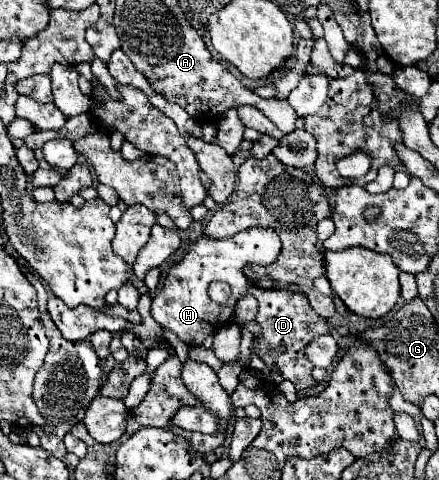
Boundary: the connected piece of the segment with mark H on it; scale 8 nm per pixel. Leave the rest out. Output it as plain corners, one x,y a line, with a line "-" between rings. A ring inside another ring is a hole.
250,228
244,232
238,232
232,238
210,238
200,236
192,246
190,252
184,256
180,264
176,264
166,280
164,288
154,294
152,298
152,318
166,330
174,332
182,342
186,344
202,344
204,336
218,332
218,328
226,326
232,320
230,308
226,304
212,302
208,296
208,286
214,280
224,280
232,286
232,296
240,298
246,294
250,280
244,276
242,268
247,264
266,266
272,264
280,254
280,238
270,228
-
240,290
240,292
238,292

